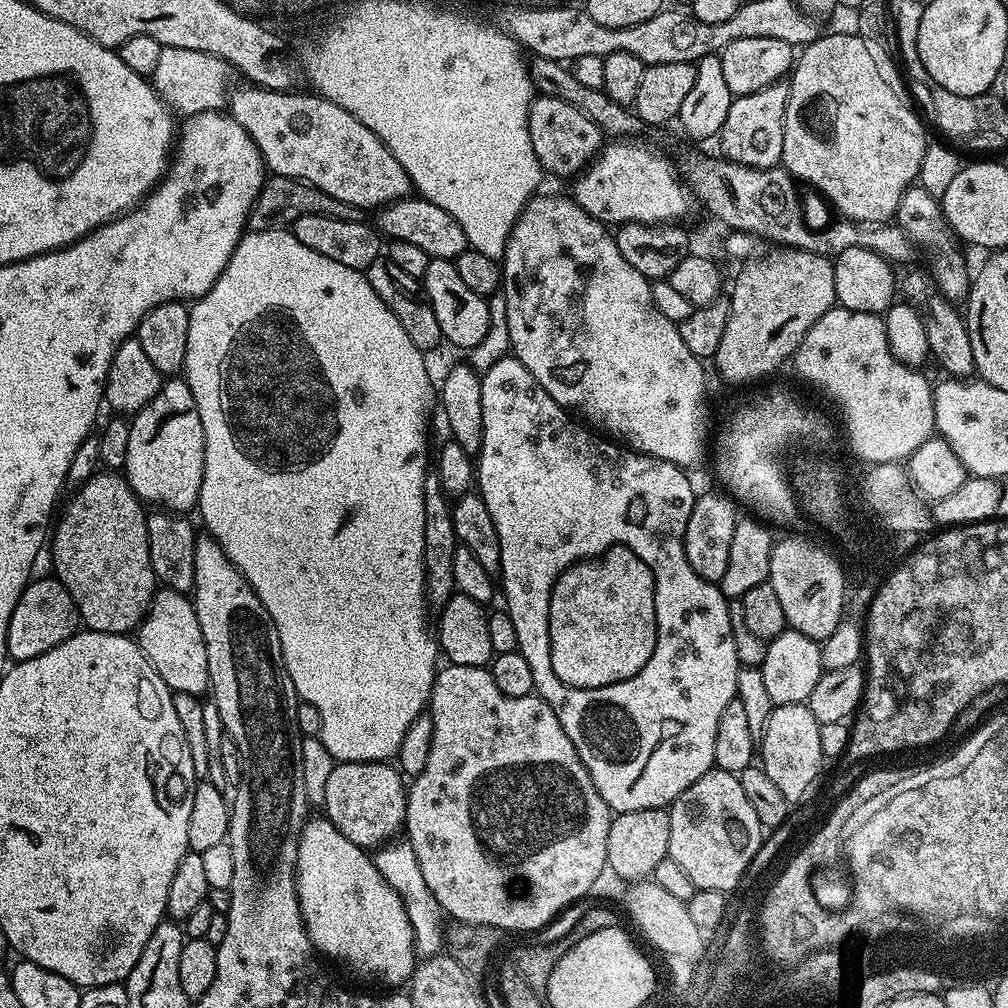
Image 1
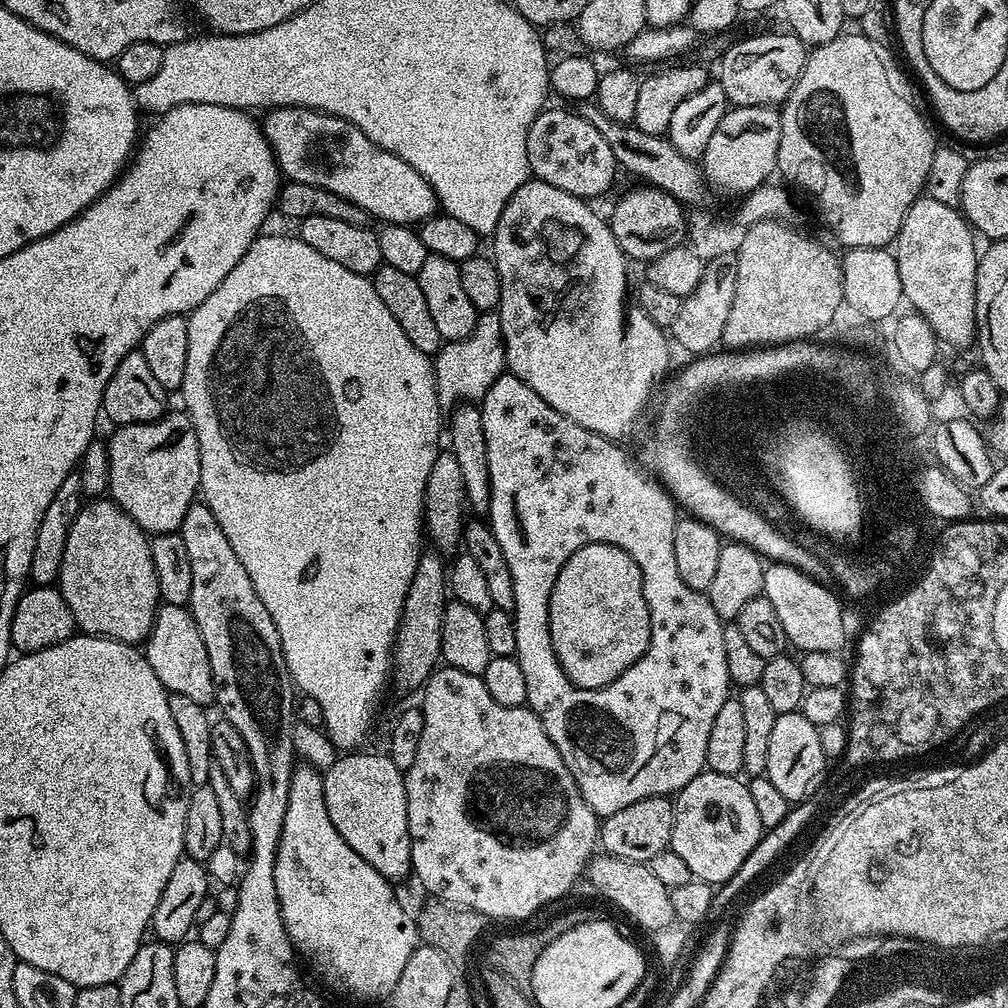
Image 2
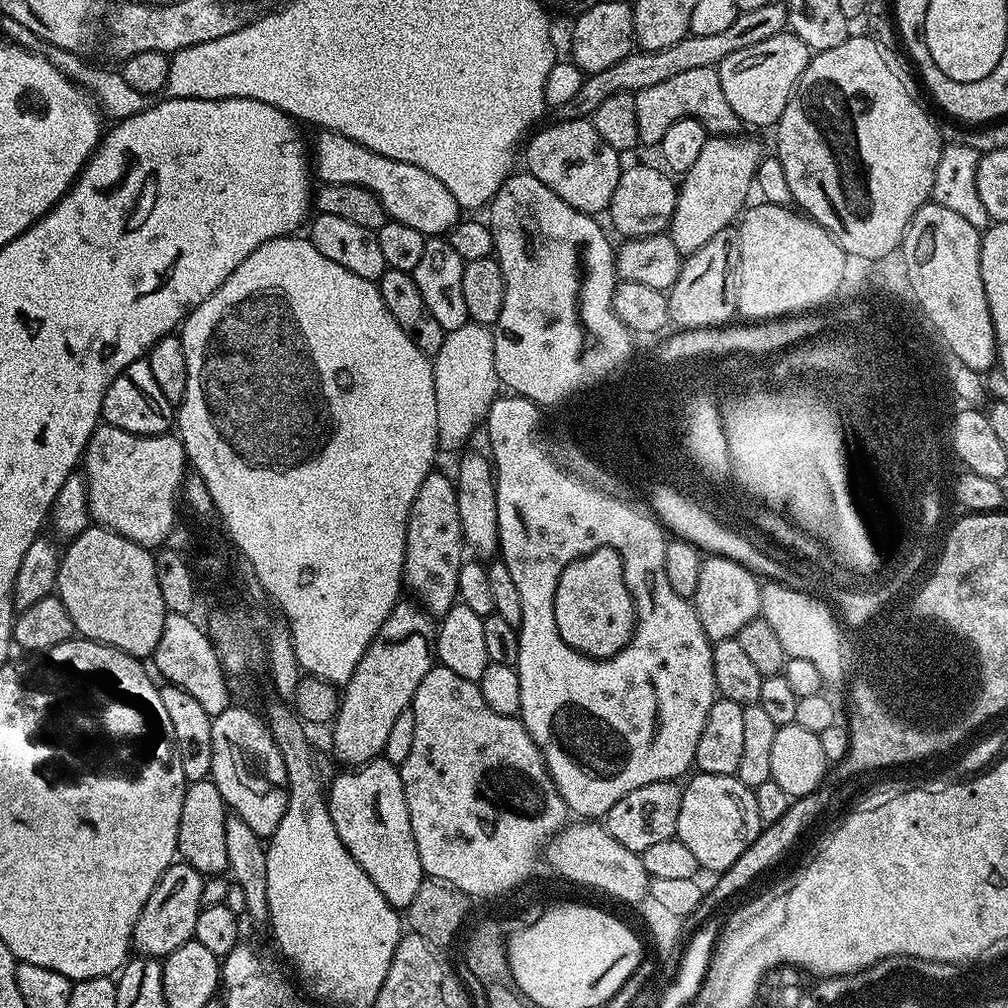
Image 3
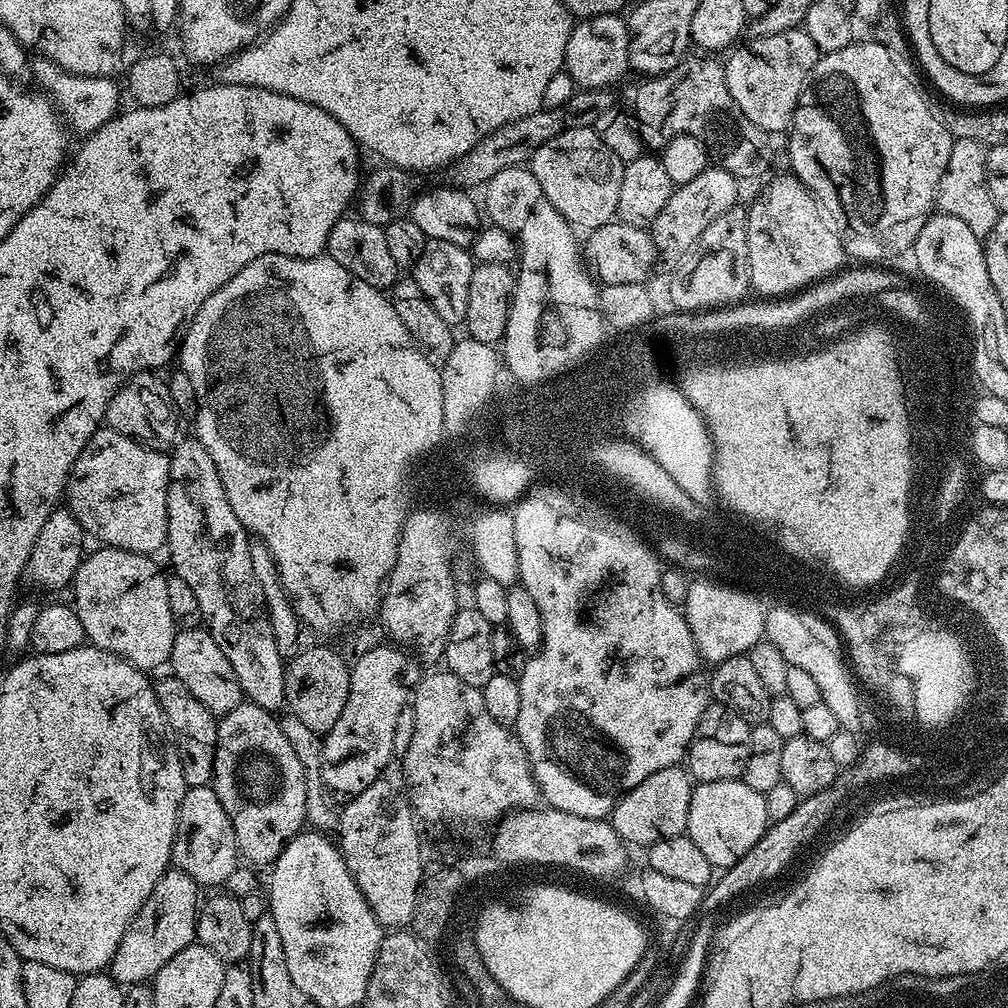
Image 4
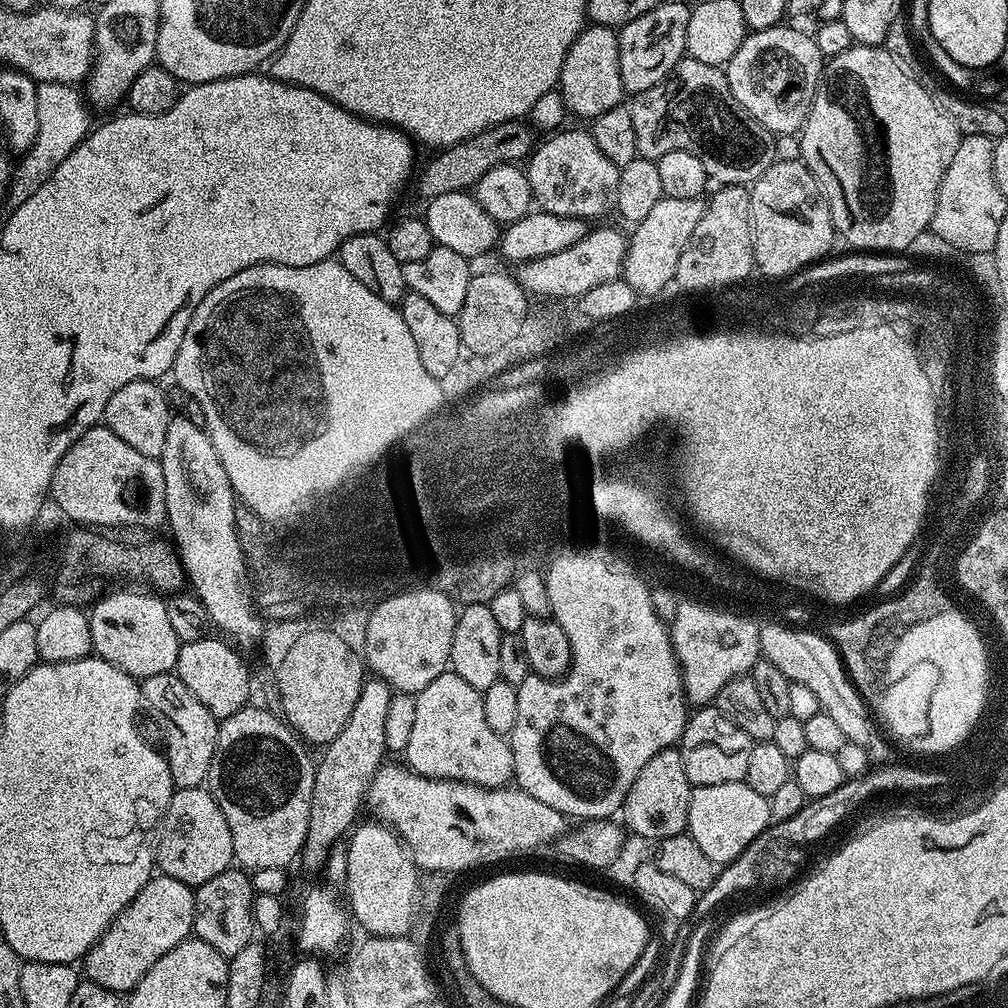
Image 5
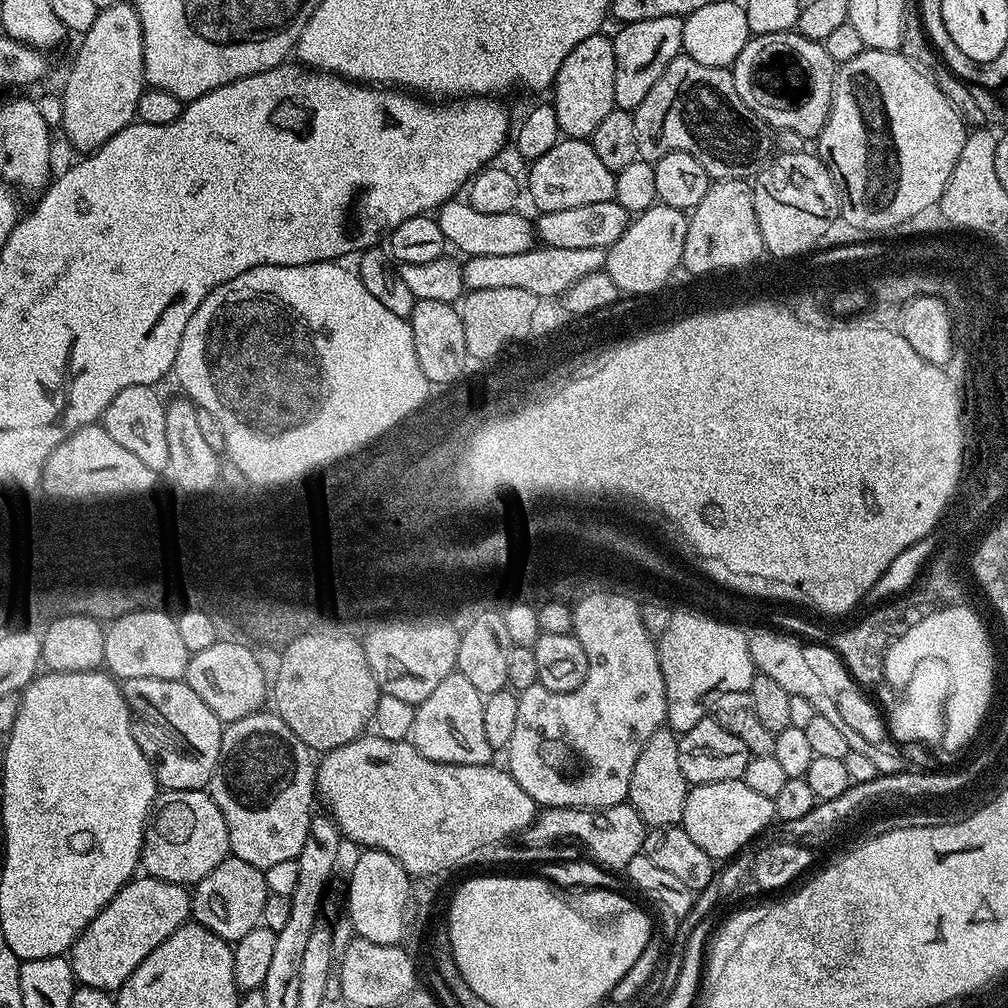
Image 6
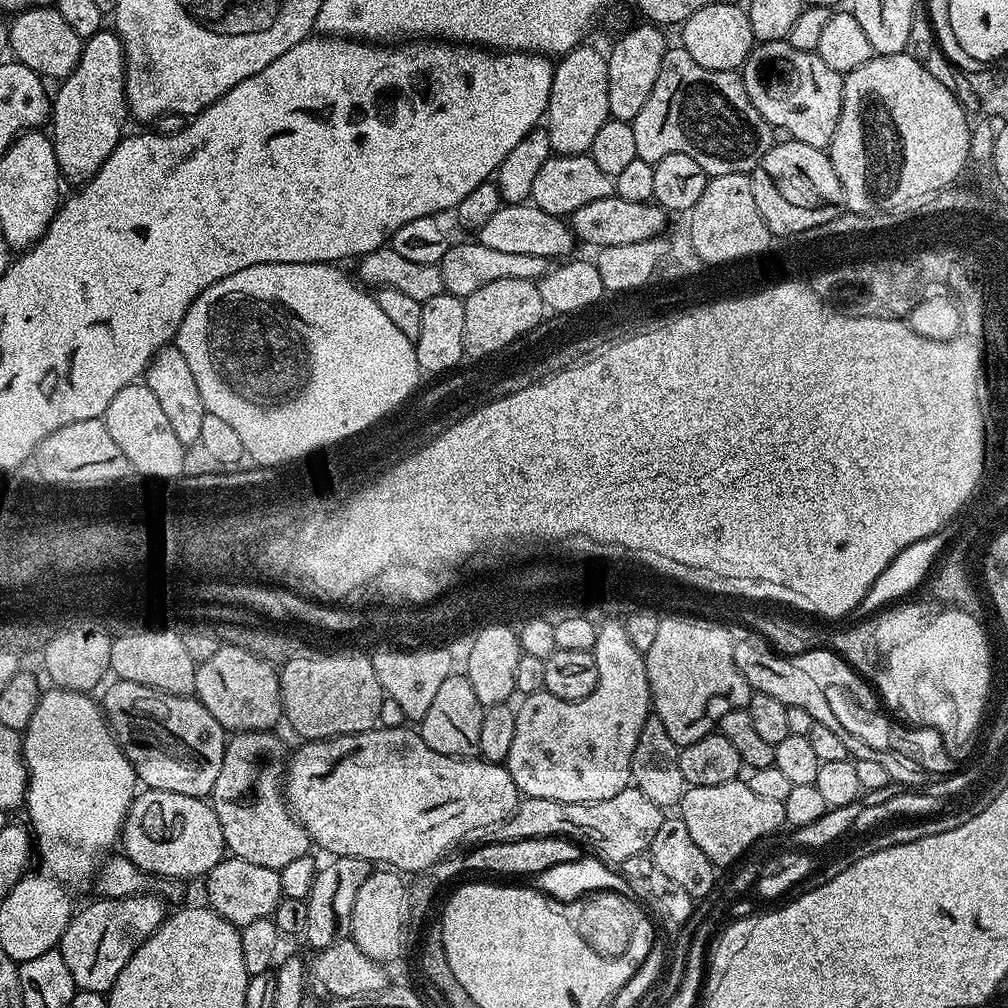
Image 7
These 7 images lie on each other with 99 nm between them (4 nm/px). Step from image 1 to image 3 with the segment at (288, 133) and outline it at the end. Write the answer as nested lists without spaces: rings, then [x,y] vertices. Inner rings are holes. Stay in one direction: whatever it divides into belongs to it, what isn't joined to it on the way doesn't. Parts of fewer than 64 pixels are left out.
[[[320,130],[316,134],[316,145],[310,148],[310,160],[315,175],[320,175],[319,179],[323,183],[357,184],[370,190],[378,202],[382,202],[389,220],[402,222],[402,226],[411,226],[425,238],[443,237],[451,232],[454,225],[460,223],[462,209],[454,194],[450,194],[450,190],[446,190],[446,186],[442,186],[434,174],[426,174],[426,170],[410,166],[410,162],[398,162],[382,154],[374,154],[374,150],[336,132]]]

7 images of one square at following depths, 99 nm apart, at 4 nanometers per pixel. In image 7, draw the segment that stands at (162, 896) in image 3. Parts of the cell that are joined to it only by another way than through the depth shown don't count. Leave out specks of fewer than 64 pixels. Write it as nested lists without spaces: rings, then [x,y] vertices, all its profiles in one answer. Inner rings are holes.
[[[152,894],[127,896],[117,900],[96,898],[93,904],[77,911],[62,934],[58,951],[62,954],[62,962],[70,970],[70,978],[74,978],[77,989],[82,992],[103,992],[105,994],[114,986],[118,974],[122,974],[122,966],[130,962],[134,950],[158,930],[164,921],[165,901]]]

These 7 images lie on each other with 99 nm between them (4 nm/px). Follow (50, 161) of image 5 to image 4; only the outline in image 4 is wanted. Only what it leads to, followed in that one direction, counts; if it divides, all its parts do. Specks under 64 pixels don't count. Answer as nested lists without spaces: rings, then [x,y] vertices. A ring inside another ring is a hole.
[[[36,56],[32,60],[31,79],[36,80],[35,87],[55,104],[65,125],[73,133],[76,131],[77,137],[91,136],[121,111],[120,92],[122,96],[122,88],[121,85],[120,88],[116,85],[119,83],[113,78],[94,78],[93,76],[70,74],[54,62],[50,62],[46,57]]]

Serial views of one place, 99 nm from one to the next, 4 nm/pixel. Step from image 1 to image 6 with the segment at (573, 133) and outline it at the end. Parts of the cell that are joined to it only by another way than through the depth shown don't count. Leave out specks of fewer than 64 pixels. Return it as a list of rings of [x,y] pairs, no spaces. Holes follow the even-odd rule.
[[[562,138],[546,154],[531,161],[528,172],[526,196],[532,199],[537,213],[550,210],[571,210],[573,206],[586,206],[593,202],[615,200],[616,173],[611,172],[594,154],[594,146],[588,140]]]

